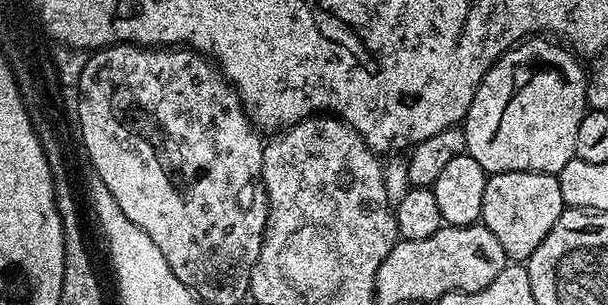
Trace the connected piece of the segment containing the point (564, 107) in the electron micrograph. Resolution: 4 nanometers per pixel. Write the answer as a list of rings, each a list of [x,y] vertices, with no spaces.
[[[530,36],[524,42],[517,43],[512,46],[495,65],[489,69],[483,76],[483,80],[479,84],[479,88],[475,92],[475,96],[471,100],[471,108],[467,112],[463,129],[465,132],[465,153],[470,154],[475,160],[475,164],[479,164],[485,169],[486,175],[502,174],[503,172],[535,172],[536,174],[558,174],[563,168],[563,164],[567,164],[575,157],[575,139],[579,133],[579,120],[583,120],[583,116],[587,113],[587,105],[585,99],[587,70],[581,67],[582,59],[574,54],[572,50],[566,48],[560,41],[550,40],[545,36]]]

